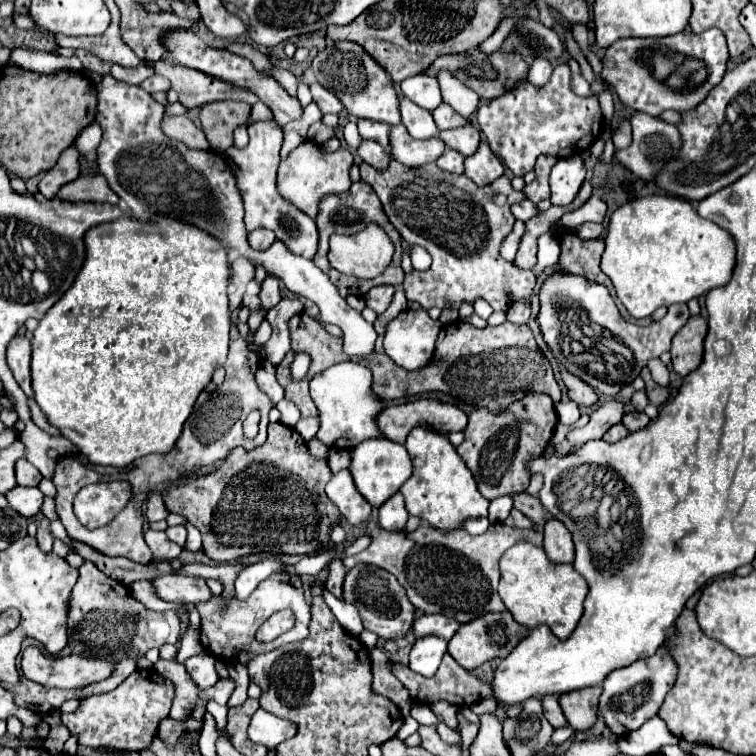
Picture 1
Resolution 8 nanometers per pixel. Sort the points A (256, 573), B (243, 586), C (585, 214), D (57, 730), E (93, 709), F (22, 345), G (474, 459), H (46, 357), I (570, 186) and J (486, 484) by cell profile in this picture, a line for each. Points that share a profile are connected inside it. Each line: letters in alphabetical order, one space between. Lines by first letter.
A B
C
D
E
F
G J
H
I

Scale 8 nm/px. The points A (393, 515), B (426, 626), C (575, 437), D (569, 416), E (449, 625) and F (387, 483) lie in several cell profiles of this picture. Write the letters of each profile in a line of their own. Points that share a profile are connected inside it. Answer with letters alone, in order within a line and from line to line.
A
B E
C
D
F

